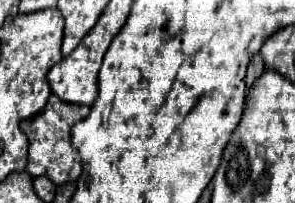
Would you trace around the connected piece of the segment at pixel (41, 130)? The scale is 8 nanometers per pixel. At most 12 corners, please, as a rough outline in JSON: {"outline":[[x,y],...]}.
{"outline":[[51,94],[21,122],[29,138],[25,170],[55,184],[73,182],[83,164],[71,128],[91,106]]}

